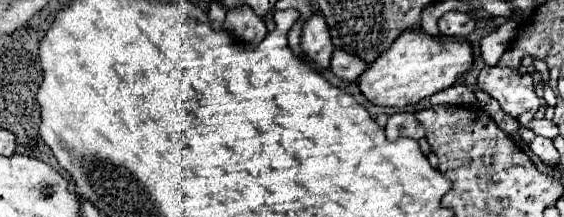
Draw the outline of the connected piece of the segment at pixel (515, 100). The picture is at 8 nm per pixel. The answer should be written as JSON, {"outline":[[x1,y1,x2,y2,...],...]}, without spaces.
{"outline":[[484,67,478,75,478,87,494,97,510,117,518,117,524,111,538,111,530,75,520,77,514,69,500,69,494,77,494,67]]}

